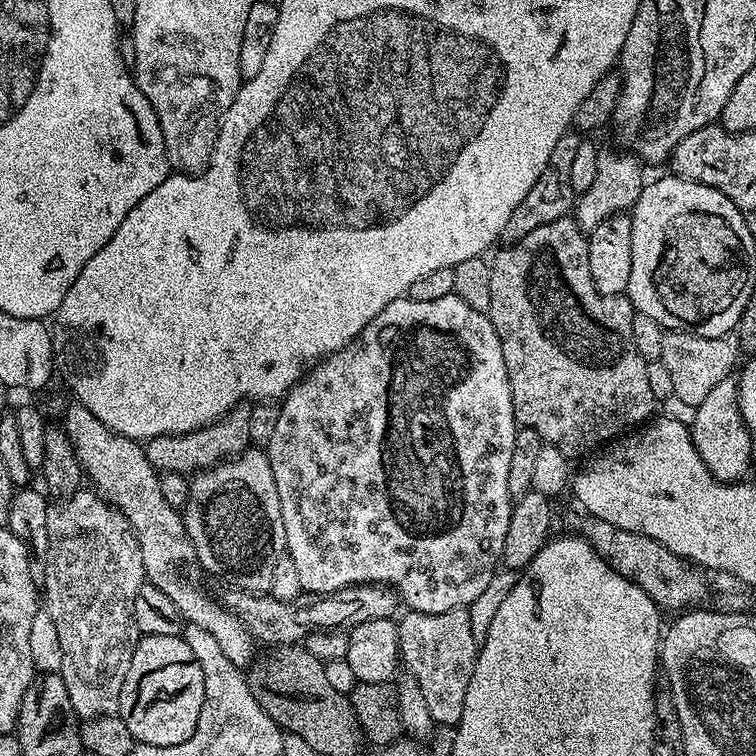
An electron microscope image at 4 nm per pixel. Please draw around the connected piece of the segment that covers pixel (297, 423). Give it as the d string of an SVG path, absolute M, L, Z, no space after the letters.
M455 294L446 298L434 298L434 302L418 302L407 298L390 302L390 306L386 306L386 310L382 310L382 314L378 314L373 318L345 348L332 353L331 356L324 357L307 375L301 378L283 397L279 409L278 422L274 426L274 434L270 437L266 455L270 462L270 470L274 470L274 486L278 486L278 502L282 510L286 554L294 562L295 568L298 569L298 582L305 593L325 592L325 594L331 594L341 592L351 584L394 586L397 597L403 603L405 600L411 611L421 612L422 614L446 614L446 610L467 609L468 605L474 602L474 598L478 598L478 594L482 594L482 590L486 590L486 586L490 586L490 578L496 576L502 564L502 546L506 546L506 530L510 526L510 514L514 503L510 490L506 490L506 482L510 479L510 457L514 455L514 438L516 437L518 425L514 414L510 378L506 374L506 362L502 358L502 346L498 342L498 334L494 330L491 320L488 319L485 313L466 306L466 302L462 302L462 298L458 298Z

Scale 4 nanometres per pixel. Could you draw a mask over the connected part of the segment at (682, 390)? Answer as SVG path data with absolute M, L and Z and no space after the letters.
M668 330L662 338L660 361L664 363L666 370L670 370L672 396L682 402L697 405L702 402L702 398L706 398L706 394L710 394L710 390L714 390L714 386L718 386L718 382L722 382L722 378L733 375L737 367L736 356L740 355L739 335L702 338L698 334Z

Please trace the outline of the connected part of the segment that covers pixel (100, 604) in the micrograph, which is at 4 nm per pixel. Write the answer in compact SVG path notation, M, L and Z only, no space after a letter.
M92 490L75 492L73 496L61 499L49 507L48 517L46 518L46 539L48 539L48 549L45 550L44 557L42 557L44 565L42 600L43 603L44 600L48 603L48 616L52 619L52 628L56 631L57 642L60 643L60 665L58 665L58 671L66 683L68 683L72 711L81 721L97 720L100 716L115 716L120 710L120 695L122 694L122 686L126 682L126 670L130 670L130 658L134 654L138 639L132 607L134 606L134 594L138 594L140 587L146 583L140 543L126 517L117 508L109 506L106 503L105 497Z

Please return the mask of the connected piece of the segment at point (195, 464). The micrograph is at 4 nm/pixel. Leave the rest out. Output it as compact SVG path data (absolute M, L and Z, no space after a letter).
M237 406L231 408L221 420L199 428L197 432L188 432L184 436L159 436L144 444L144 453L157 473L179 472L192 474L197 470L211 468L221 460L239 456L250 446L250 414L252 408Z

